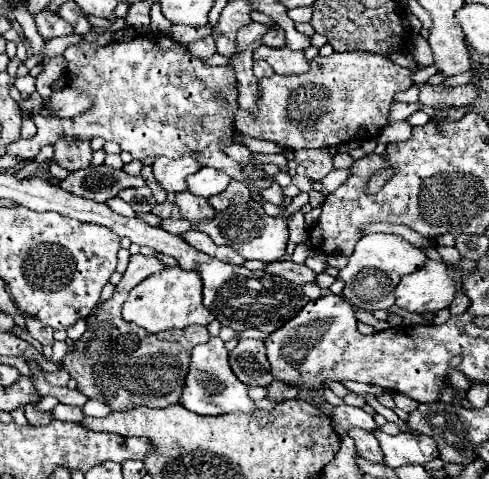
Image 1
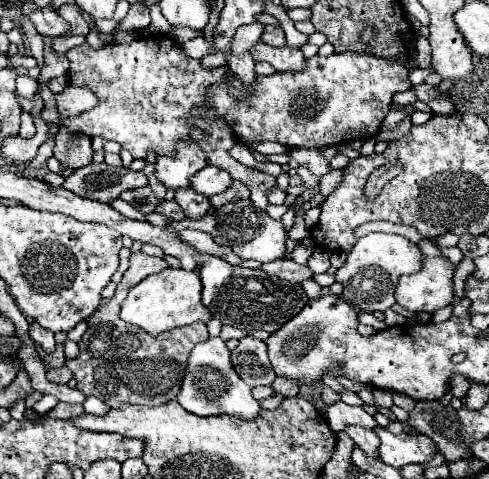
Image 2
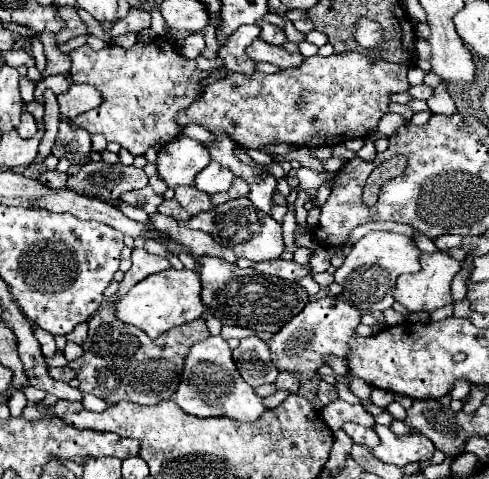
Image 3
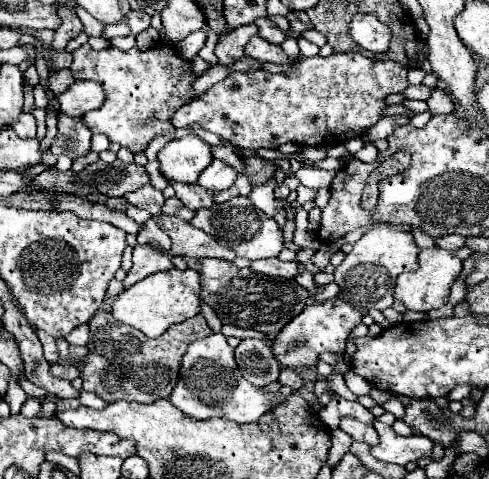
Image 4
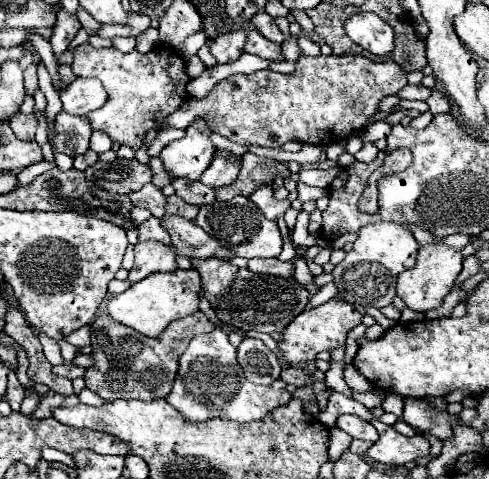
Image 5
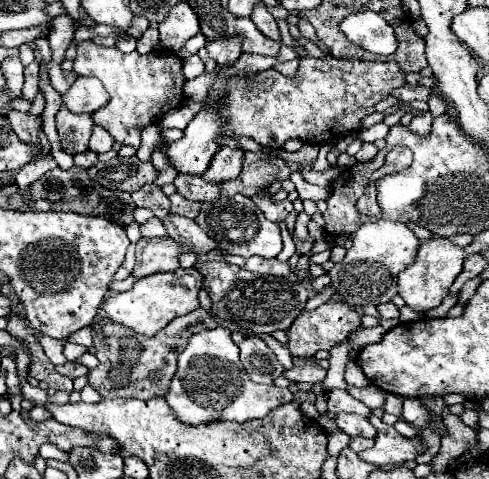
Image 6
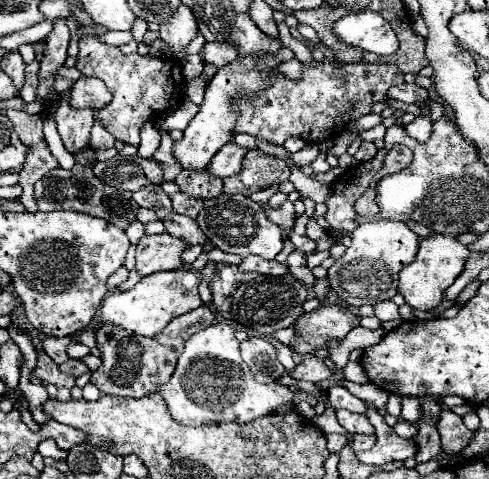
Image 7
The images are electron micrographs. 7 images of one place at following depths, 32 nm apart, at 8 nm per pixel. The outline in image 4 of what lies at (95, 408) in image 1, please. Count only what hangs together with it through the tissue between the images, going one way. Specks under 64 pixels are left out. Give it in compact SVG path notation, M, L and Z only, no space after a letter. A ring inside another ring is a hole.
M80 392L80 404L84 404L84 406L90 406L90 408L96 408L96 410L100 410L100 408L104 408L106 406L106 402L102 400L102 398L98 398L96 394L92 394L92 392Z

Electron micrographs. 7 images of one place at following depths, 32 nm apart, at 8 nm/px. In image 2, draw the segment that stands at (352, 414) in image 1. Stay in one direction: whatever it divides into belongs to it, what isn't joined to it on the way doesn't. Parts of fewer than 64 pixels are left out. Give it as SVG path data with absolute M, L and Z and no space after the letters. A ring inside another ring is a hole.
M342 400L328 406L324 412L328 426L334 432L342 432L346 424L360 424L364 428L376 428L376 420L362 406L348 406Z

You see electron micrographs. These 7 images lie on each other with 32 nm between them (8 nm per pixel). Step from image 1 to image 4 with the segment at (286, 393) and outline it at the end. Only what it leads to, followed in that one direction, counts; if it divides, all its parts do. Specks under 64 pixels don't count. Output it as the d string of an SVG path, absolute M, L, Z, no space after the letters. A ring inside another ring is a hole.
M282 368L278 380L280 380L280 384L290 386L290 388L294 388L294 390L298 390L298 388L304 386L304 378L300 376L300 372L298 372L298 370L290 370L290 368Z

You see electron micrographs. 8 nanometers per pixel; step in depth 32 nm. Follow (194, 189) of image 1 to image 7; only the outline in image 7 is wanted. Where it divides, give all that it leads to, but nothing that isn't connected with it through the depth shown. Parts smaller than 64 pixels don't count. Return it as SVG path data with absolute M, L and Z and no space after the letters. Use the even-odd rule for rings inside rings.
M228 142L214 154L214 158L210 162L210 172L220 178L228 178L228 176L240 172L240 164L242 164L242 158L246 156L246 152L248 152L248 148L242 148L236 142Z

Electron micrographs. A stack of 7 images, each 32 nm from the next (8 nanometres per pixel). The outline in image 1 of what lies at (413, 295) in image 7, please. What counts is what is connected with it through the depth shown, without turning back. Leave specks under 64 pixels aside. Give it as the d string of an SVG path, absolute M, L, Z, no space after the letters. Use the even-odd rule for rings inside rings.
M426 260L424 268L416 274L404 276L396 288L396 304L408 312L424 314L424 312L436 312L442 308L448 308L456 294L456 284L448 276L448 264L444 260Z

